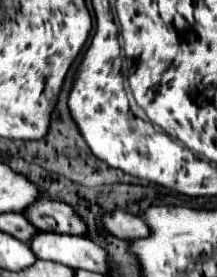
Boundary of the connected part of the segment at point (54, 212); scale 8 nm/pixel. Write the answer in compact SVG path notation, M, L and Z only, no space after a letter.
M40 199L34 205L30 205L24 211L24 215L40 231L86 237L86 223L82 223L82 217L78 217L76 211L66 203Z

